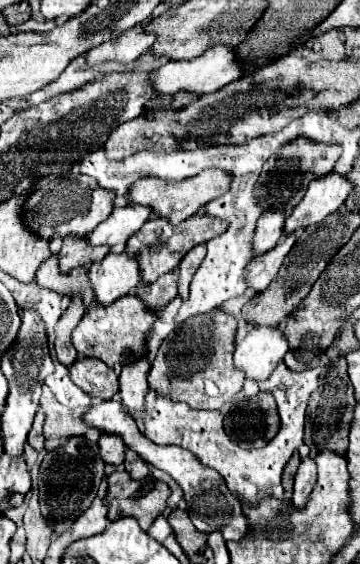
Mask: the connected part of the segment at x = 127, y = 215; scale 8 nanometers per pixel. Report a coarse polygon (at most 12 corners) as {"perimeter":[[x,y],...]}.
{"perimeter":[[141,205],[113,209],[89,245],[125,243],[149,217]]}

